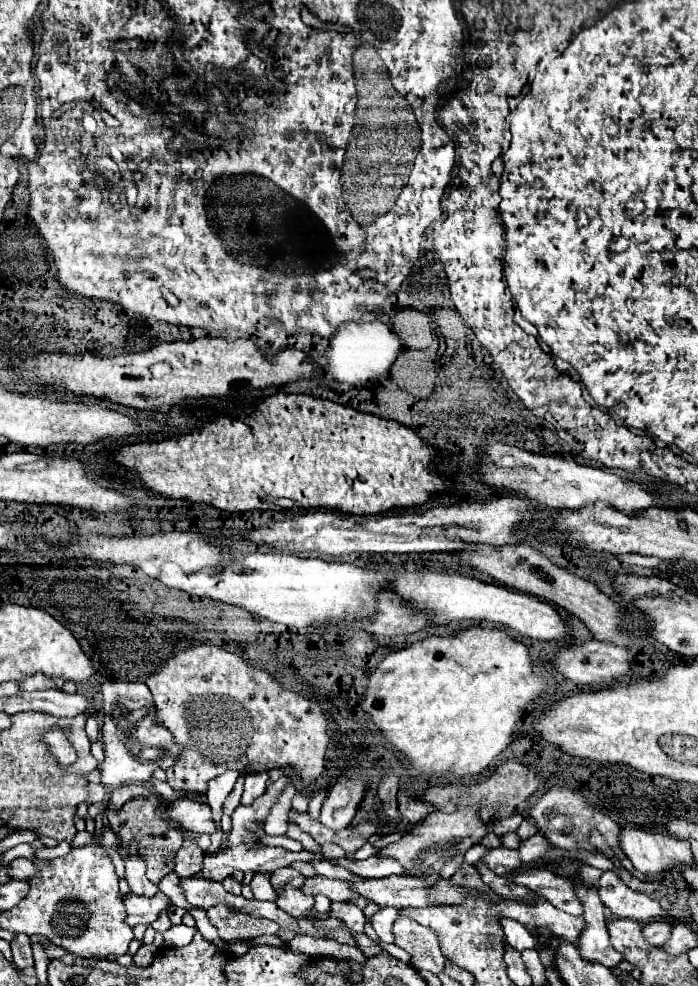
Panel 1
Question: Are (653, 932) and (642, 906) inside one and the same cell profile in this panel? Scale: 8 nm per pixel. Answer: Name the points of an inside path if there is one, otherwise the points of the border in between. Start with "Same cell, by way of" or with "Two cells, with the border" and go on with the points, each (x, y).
Two cells, with the border (642, 924), (652, 923), (653, 921), (664, 921), (670, 923), (672, 926)

